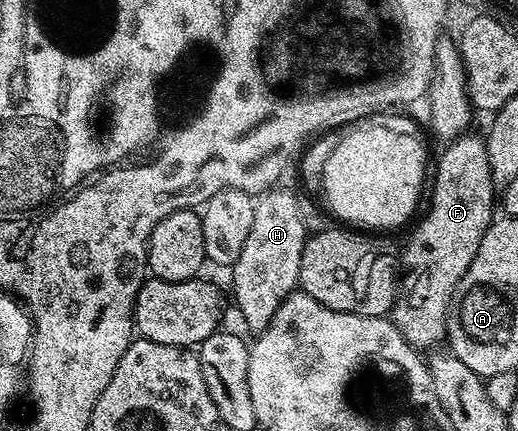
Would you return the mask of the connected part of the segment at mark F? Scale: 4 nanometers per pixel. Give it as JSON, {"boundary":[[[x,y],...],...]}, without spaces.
{"boundary":[[[469,132],[445,145],[448,147],[436,166],[436,183],[432,186],[432,207],[429,208],[428,215],[417,224],[416,231],[404,250],[404,258],[402,254],[402,262],[412,266],[412,275],[405,282],[403,279],[402,289],[397,293],[396,303],[390,311],[390,320],[396,325],[400,335],[417,348],[436,348],[439,347],[436,346],[439,342],[441,345],[445,341],[450,311],[454,306],[456,285],[460,283],[462,276],[466,276],[478,252],[478,244],[482,244],[486,228],[494,221],[492,205],[497,205],[498,187],[492,182],[490,156],[486,154],[484,138],[475,138],[474,134]]]}

